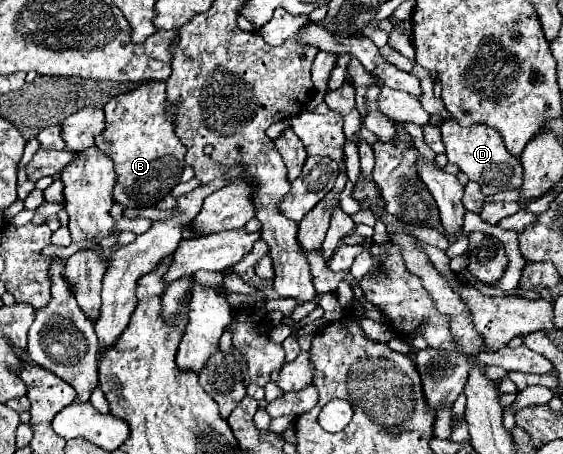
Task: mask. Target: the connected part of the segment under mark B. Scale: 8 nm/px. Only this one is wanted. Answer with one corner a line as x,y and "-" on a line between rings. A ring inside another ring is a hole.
147,82
127,94
119,94
105,104
105,130
95,138
95,146
107,154
117,172
113,190
115,202
125,208
155,206
179,182
185,168
185,148
173,132
173,122
165,114
165,82

